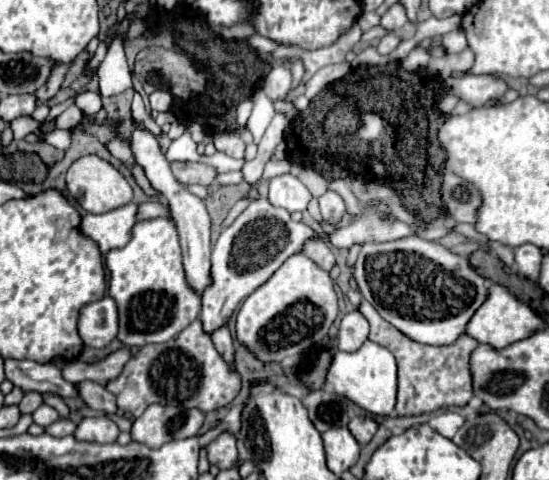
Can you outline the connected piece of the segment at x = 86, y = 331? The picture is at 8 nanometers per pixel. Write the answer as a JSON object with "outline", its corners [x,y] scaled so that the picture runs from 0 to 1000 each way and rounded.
{"outline":[[[191,615],[180,627],[158,631],[140,669],[140,690],[151,719],[184,727],[199,719],[213,702],[213,635],[209,627]]]}

